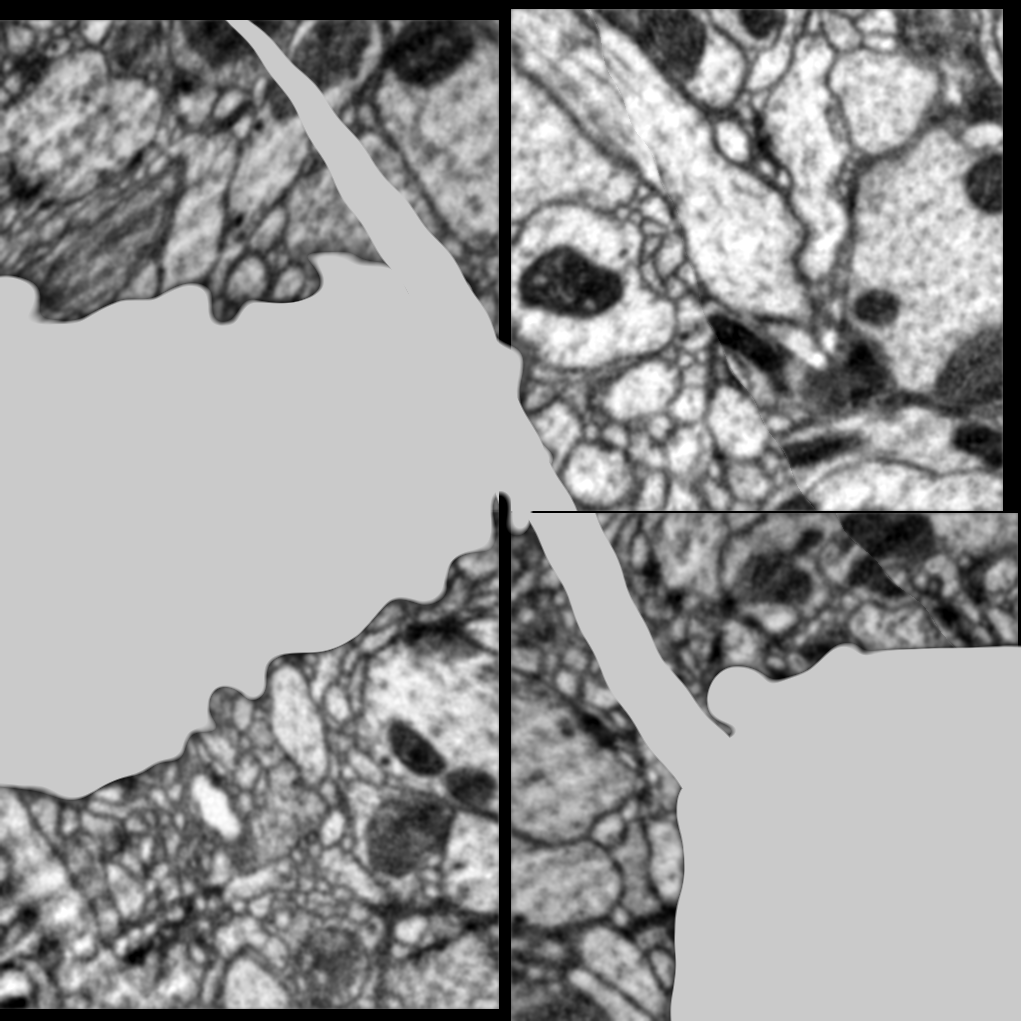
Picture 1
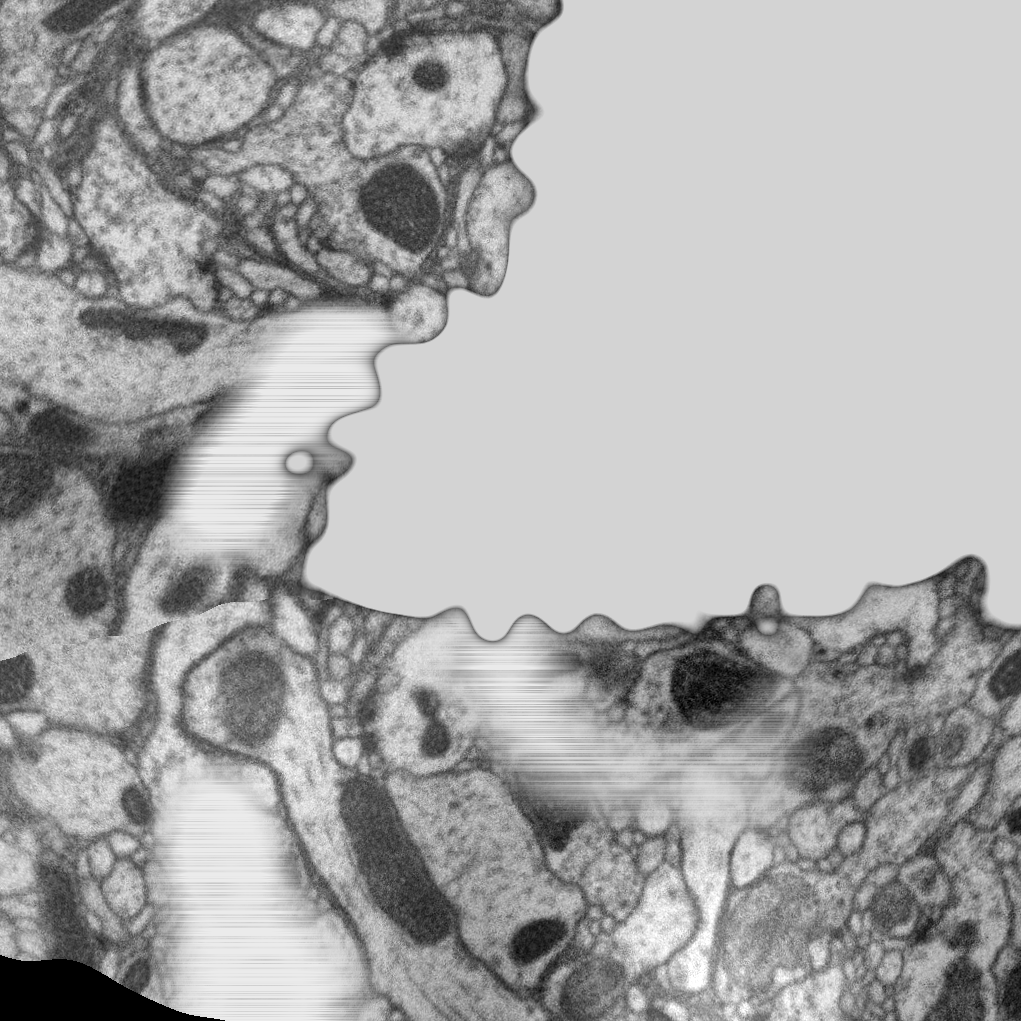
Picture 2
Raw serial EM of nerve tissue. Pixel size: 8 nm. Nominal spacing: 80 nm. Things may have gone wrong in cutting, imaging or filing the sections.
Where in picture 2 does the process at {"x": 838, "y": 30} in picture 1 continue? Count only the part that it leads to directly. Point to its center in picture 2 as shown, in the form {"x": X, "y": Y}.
{"x": 157, "y": 886}

